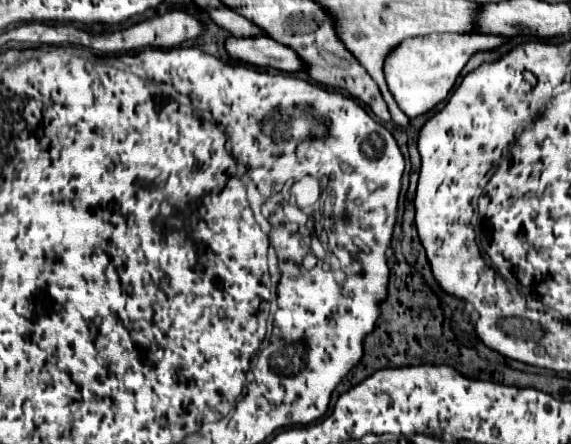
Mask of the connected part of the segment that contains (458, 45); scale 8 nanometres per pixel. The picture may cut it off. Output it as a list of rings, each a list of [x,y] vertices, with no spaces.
[[[434,33],[426,37],[414,37],[406,39],[400,47],[396,47],[386,63],[384,63],[384,73],[386,81],[390,87],[390,93],[394,95],[398,107],[410,117],[420,117],[432,111],[438,103],[446,99],[446,93],[454,87],[462,67],[480,51],[494,51],[496,47],[508,43],[508,37],[500,35],[488,35],[488,33],[466,33],[466,35],[456,35],[456,33]]]

